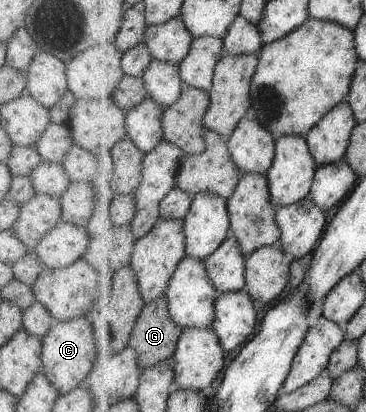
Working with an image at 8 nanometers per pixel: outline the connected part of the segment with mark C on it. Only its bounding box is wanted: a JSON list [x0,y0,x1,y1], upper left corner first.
[40,316,98,394]

